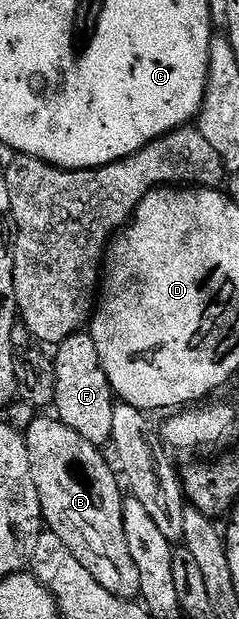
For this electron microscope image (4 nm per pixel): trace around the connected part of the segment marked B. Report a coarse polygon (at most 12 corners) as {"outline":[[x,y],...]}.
{"outline":[[54,415],[25,431],[44,525],[135,600],[125,492],[100,445]]}

